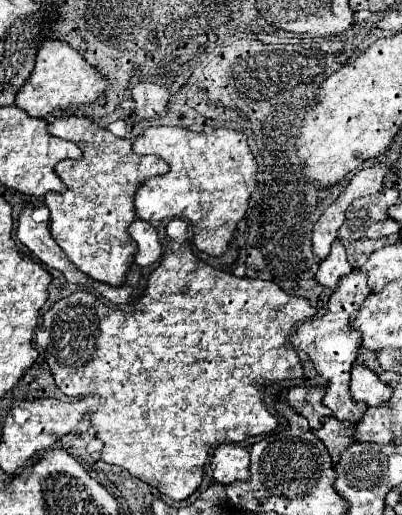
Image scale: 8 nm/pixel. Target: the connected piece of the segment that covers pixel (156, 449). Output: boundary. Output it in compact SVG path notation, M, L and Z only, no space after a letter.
M173 219L167 225L167 235L171 237L171 241L177 247L177 253L171 249L171 253L163 255L163 261L159 263L159 267L149 275L149 287L145 291L145 295L139 299L139 305L123 305L123 307L111 307L107 303L103 303L99 297L95 297L89 291L75 291L69 297L57 301L45 315L43 315L43 325L37 331L37 345L45 351L47 363L51 367L53 379L57 383L57 387L69 395L69 397L81 397L81 395L99 395L101 397L101 407L99 411L91 417L91 423L97 429L97 439L103 441L103 451L101 451L101 459L105 463L113 463L119 465L123 469L127 469L133 477L155 485L163 495L171 497L171 499L187 499L199 485L203 479L203 465L207 461L209 451L215 445L221 443L241 443L247 437L257 437L263 433L271 433L279 421L267 411L263 397L261 397L261 387L265 383L273 383L273 381L283 381L283 379L295 379L295 377L303 377L303 367L301 361L297 357L297 353L293 351L293 347L287 345L293 327L299 321L311 319L317 311L315 307L309 305L309 301L305 297L297 297L297 295L289 295L285 293L281 287L277 287L271 281L263 281L263 279L249 279L249 277L233 277L233 283L227 283L223 277L219 277L219 271L215 271L213 267L209 267L205 261L201 261L193 251L191 251L191 241L189 241L189 223L183 219Z

